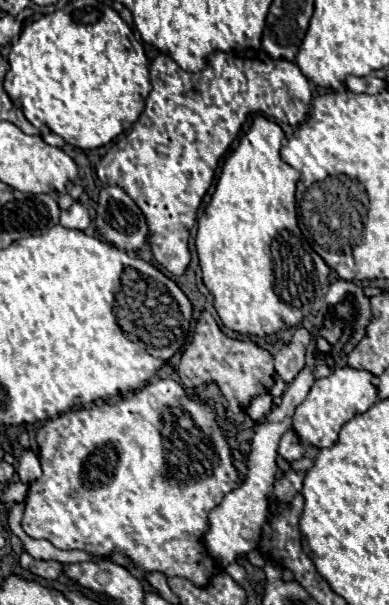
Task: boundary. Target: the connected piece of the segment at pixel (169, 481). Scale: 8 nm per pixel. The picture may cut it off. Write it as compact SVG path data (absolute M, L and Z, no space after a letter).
M170 378L156 380L156 382L146 384L142 390L134 392L132 396L122 398L116 404L102 404L102 406L94 406L88 410L72 410L54 420L48 420L48 424L44 424L38 430L38 448L40 448L38 454L40 454L44 474L40 480L30 484L28 498L26 498L26 512L22 518L22 528L30 538L44 538L60 550L84 550L96 558L106 558L106 556L118 552L120 556L124 556L128 560L128 566L126 566L128 570L138 570L140 574L162 572L164 576L182 576L198 588L206 588L210 584L210 580L222 572L220 562L208 554L208 550L202 542L202 536L210 528L210 522L208 522L210 510L214 510L228 492L236 490L242 484L242 480L238 476L238 470L232 464L230 446L218 426L216 408L210 398L196 400L196 398L190 398L178 382L174 382Z

